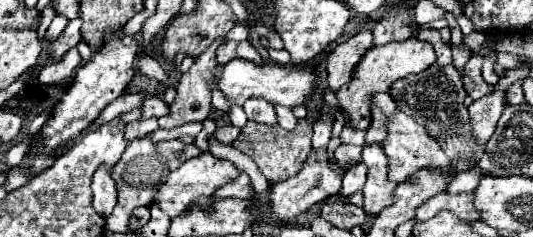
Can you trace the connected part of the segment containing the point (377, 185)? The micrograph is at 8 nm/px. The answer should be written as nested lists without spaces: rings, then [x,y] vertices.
[[[380,144],[364,146],[362,160],[368,166],[368,178],[364,184],[364,210],[378,214],[382,208],[394,202],[396,184],[388,180],[388,158]]]

